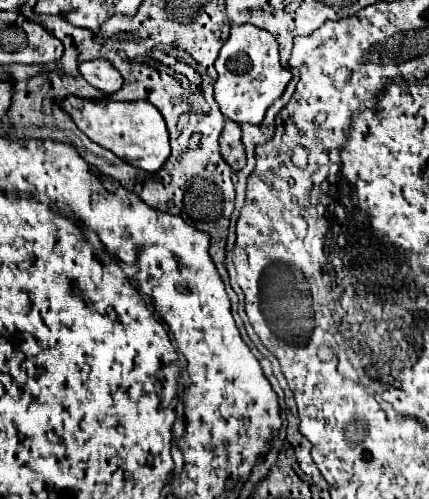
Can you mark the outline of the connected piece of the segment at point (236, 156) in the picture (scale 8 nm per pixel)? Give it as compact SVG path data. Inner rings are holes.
M226 120L224 130L220 134L220 150L222 150L222 158L236 172L246 166L246 154L244 154L244 146L242 146L240 138L242 138L240 124L236 124L232 120Z

